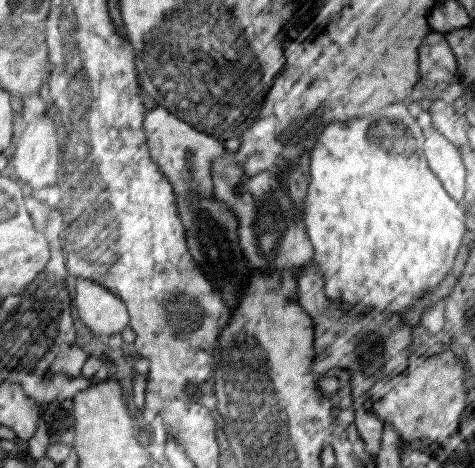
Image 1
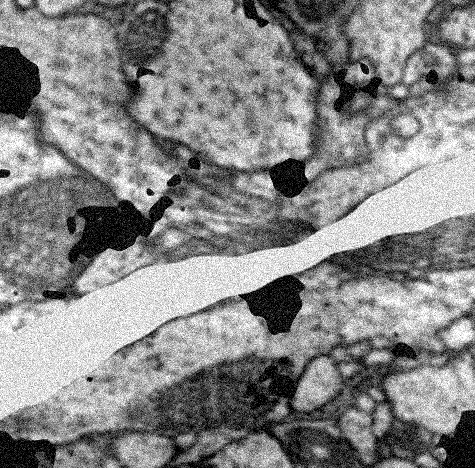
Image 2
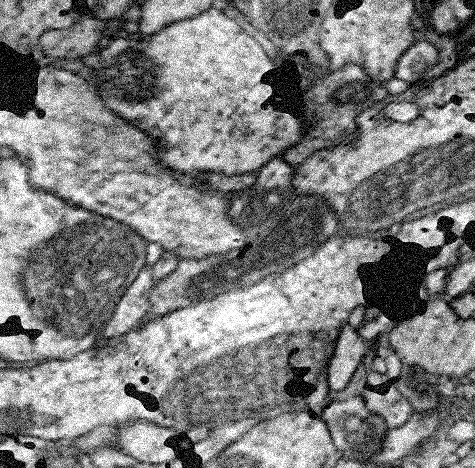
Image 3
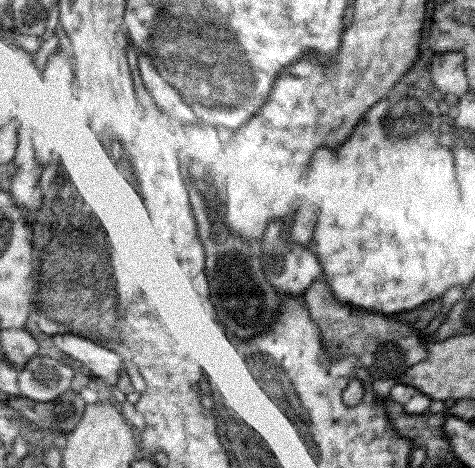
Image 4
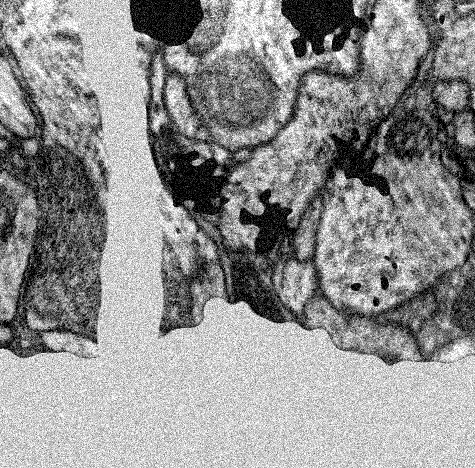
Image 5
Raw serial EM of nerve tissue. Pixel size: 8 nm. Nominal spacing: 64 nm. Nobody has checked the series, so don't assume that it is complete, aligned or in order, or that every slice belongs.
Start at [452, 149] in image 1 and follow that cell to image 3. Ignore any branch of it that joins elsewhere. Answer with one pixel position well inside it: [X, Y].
[181, 2]

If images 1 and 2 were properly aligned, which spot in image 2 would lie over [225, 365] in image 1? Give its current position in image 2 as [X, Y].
[374, 263]

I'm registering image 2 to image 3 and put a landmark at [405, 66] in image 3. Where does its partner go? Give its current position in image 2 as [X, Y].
[412, 66]

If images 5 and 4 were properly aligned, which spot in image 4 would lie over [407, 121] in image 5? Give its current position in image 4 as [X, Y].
[401, 103]

